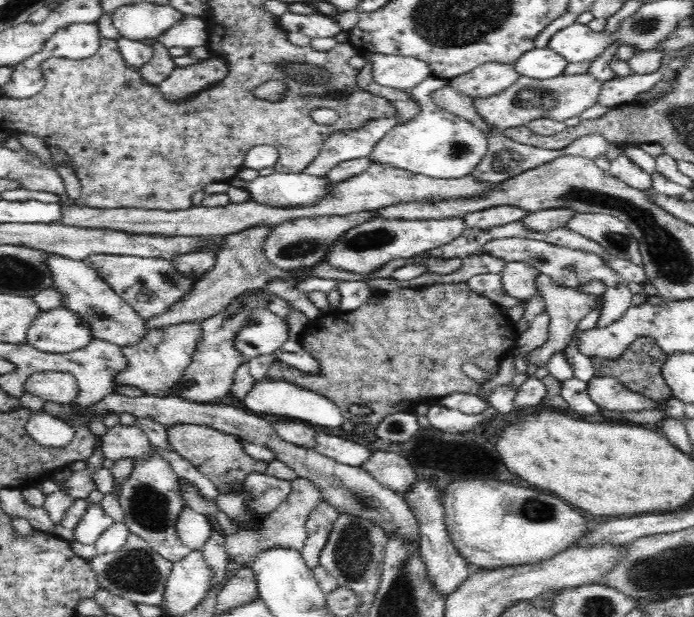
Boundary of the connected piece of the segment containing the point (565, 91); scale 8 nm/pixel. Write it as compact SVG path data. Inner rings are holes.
M592 74L560 75L554 78L533 79L520 76L510 88L502 90L500 94L488 98L474 98L474 107L478 113L488 121L488 125L496 127L500 132L514 126L528 125L537 119L548 118L558 122L575 120L580 114L594 104L598 104L598 94L602 88L602 81Z

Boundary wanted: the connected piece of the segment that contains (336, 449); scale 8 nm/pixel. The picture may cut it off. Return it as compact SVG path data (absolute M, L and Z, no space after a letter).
M322 431L317 432L314 441L316 452L347 466L362 467L372 456L366 446Z

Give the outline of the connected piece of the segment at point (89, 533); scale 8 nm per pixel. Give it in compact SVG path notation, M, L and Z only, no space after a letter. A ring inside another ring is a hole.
M89 502L84 516L74 529L75 540L82 544L95 544L98 537L114 523L114 519L101 505Z

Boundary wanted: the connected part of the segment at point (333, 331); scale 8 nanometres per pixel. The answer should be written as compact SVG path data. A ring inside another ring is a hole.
M442 282L426 288L400 288L382 293L378 297L372 294L368 302L356 310L324 311L320 318L306 327L299 343L319 362L319 373L304 373L276 360L269 366L267 377L272 380L287 380L324 395L340 407L343 414L342 427L348 434L356 434L356 424L366 422L369 429L361 436L370 442L376 442L378 424L388 414L402 412L406 400L415 406L422 401L438 401L454 392L478 395L483 384L470 380L464 374L462 365L472 363L492 373L492 378L496 377L500 360L513 351L515 342L519 339L517 330L517 325L505 316L502 307L489 298L472 292L467 282ZM356 403L367 405L371 413L352 415L348 407Z

